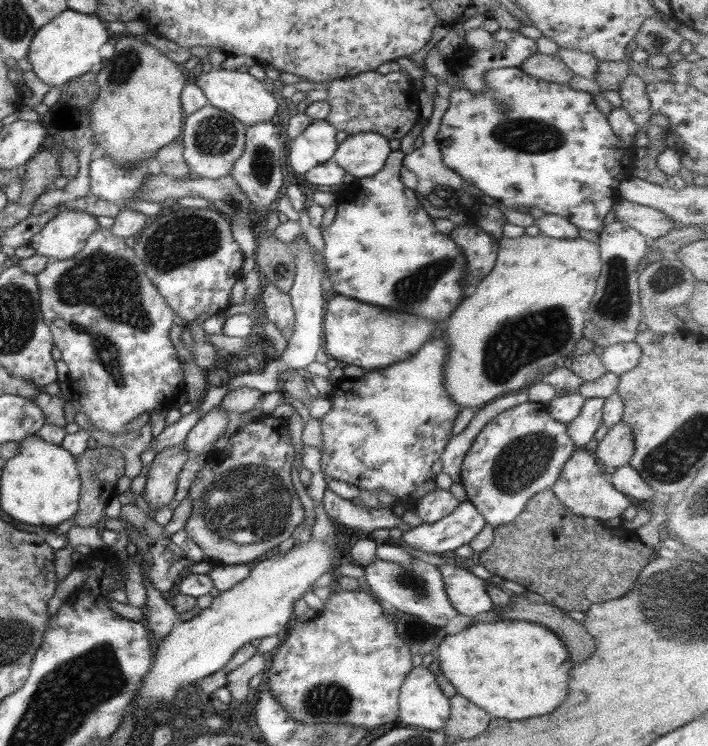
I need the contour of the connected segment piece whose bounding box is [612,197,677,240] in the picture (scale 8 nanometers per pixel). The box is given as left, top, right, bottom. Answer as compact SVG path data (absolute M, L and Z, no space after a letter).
M620 197L614 202L612 211L616 215L615 221L634 228L649 240L662 238L677 227L664 212L628 202Z

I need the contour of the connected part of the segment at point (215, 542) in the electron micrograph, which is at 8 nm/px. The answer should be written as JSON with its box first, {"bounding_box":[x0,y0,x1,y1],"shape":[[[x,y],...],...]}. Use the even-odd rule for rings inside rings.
{"bounding_box":[185,421,304,565],"shape":[[[252,421],[244,427],[239,427],[229,438],[224,449],[218,451],[213,450],[208,454],[208,464],[205,464],[205,467],[197,473],[196,479],[190,486],[188,492],[188,497],[193,500],[193,511],[185,525],[188,538],[200,546],[208,561],[222,565],[248,564],[248,562],[252,562],[256,560],[258,556],[262,556],[262,554],[268,552],[270,548],[274,548],[274,546],[285,547],[290,543],[291,537],[296,534],[298,530],[298,526],[304,522],[304,507],[302,507],[302,503],[296,494],[290,477],[292,466],[294,466],[294,455],[294,445],[292,445],[292,437],[290,438],[290,434],[288,434],[288,432],[286,432],[286,434],[280,432],[280,428],[277,430],[272,426],[267,426],[263,421]]]}

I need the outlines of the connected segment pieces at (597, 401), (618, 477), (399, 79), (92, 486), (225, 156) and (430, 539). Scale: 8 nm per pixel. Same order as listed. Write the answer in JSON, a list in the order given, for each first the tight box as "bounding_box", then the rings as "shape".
[{"bounding_box":[568,398,605,448],"shape":[[[589,398],[583,404],[582,410],[577,417],[568,425],[568,434],[575,442],[576,448],[584,448],[598,427],[603,424],[603,406],[605,398]]]},{"bounding_box":[609,464,655,500],"shape":[[[629,464],[619,466],[609,477],[613,488],[627,497],[630,496],[636,500],[651,500],[655,495],[654,490],[640,476],[639,471]]]},{"bounding_box":[325,70,419,141],"shape":[[[404,70],[388,74],[381,74],[377,71],[360,72],[354,76],[330,80],[330,85],[326,88],[328,96],[325,101],[330,105],[330,110],[325,119],[337,131],[345,131],[348,135],[372,131],[382,134],[389,141],[394,138],[401,140],[419,120],[418,91],[414,88],[412,78]]]},{"bounding_box":[74,446,125,527],"shape":[[[97,446],[94,449],[87,448],[86,452],[76,460],[81,478],[81,490],[74,525],[90,527],[99,522],[108,501],[116,495],[118,480],[125,475],[125,456],[118,449]]]},{"bounding_box":[180,104,247,179],"shape":[[[210,104],[203,106],[183,119],[180,142],[183,157],[191,172],[201,177],[217,179],[231,174],[235,160],[245,151],[247,126],[235,116]]]},{"bounding_box":[400,500,486,555],"shape":[[[466,500],[438,522],[423,522],[403,531],[400,544],[426,554],[442,555],[448,550],[455,551],[459,546],[469,544],[486,523],[478,509]]]}]

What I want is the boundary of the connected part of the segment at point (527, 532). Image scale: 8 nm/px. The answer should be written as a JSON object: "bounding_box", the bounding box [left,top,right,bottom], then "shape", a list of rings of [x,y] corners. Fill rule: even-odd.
{"bounding_box":[479,489,656,613],"shape":[[[551,489],[542,490],[542,492],[538,492],[538,494],[534,494],[533,497],[530,497],[529,501],[523,506],[522,512],[520,512],[511,523],[497,526],[493,529],[493,533],[493,543],[479,554],[479,564],[482,564],[486,570],[489,570],[496,576],[500,576],[505,580],[512,580],[512,582],[518,582],[518,584],[524,586],[527,591],[540,594],[540,596],[545,598],[545,602],[553,604],[567,612],[570,610],[578,610],[587,613],[588,609],[594,604],[602,603],[608,599],[620,598],[622,595],[625,595],[627,591],[634,586],[639,572],[656,556],[656,549],[643,545],[635,531],[628,530],[627,540],[624,538],[621,539],[616,536],[616,532],[614,532],[612,528],[604,525],[601,519],[572,514],[565,505],[557,499],[557,496],[554,495],[554,492]]]}

